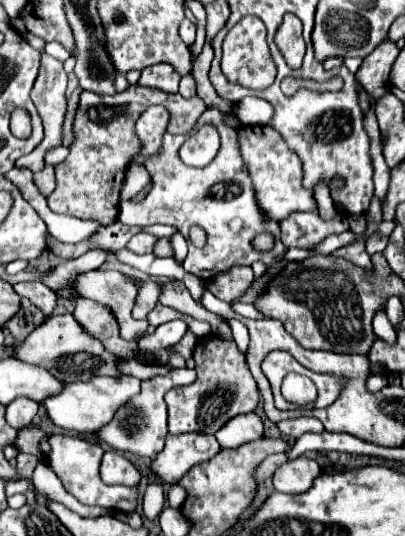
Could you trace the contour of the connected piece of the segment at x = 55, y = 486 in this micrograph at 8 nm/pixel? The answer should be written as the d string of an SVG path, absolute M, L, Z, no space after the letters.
M43 460L37 464L31 480L33 480L35 488L43 494L45 500L49 500L49 502L61 502L61 504L65 504L69 510L77 512L79 516L91 518L91 516L101 516L109 512L107 508L85 506L85 504L81 504L79 500L75 500L75 498L61 486L61 482L57 480L55 472L53 472L53 470L47 466L47 462L43 462Z

